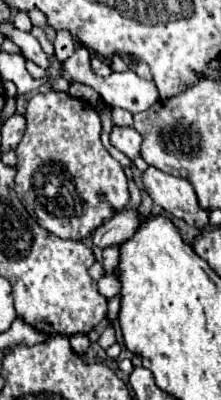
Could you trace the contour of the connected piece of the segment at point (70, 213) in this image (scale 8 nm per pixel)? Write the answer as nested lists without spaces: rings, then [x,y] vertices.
[[[66,92],[34,94],[26,108],[26,134],[16,146],[16,194],[32,212],[32,218],[58,238],[82,240],[88,238],[106,218],[122,212],[130,200],[122,166],[108,154],[100,142],[100,118],[96,110]]]

